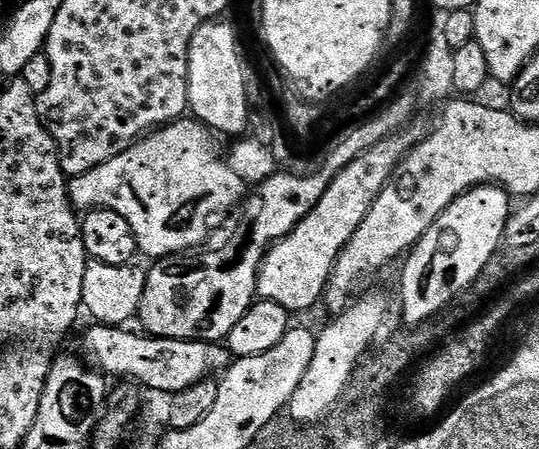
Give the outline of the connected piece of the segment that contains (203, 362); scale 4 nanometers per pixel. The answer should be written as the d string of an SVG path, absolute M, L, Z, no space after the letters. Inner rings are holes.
M92 325L82 341L81 354L84 361L108 377L133 375L137 384L145 383L150 390L161 391L164 397L171 397L182 389L190 389L190 385L198 385L229 366L230 352L227 346L219 342L157 339L144 333L135 335L128 330L132 329L125 329L123 326Z

